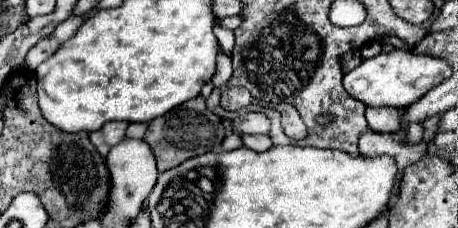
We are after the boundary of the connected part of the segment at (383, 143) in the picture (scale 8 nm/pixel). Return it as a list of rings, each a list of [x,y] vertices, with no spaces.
[[[367,129],[361,137],[359,137],[359,153],[363,157],[377,157],[377,155],[391,155],[397,163],[397,181],[393,187],[393,195],[399,193],[399,185],[401,185],[401,177],[407,165],[419,161],[425,155],[425,143],[417,143],[417,145],[409,145],[405,141],[405,129],[399,129],[397,133],[377,133]]]

